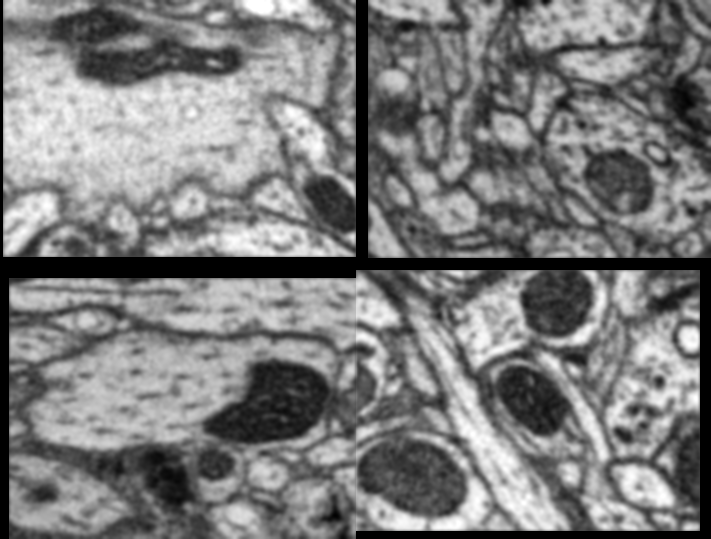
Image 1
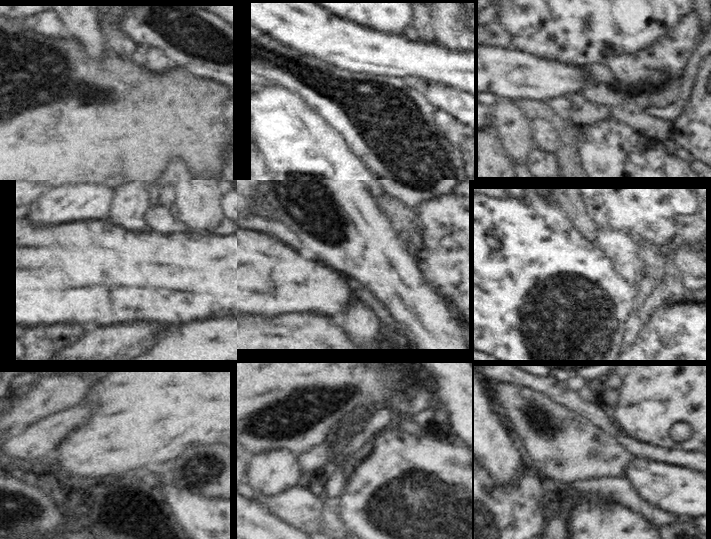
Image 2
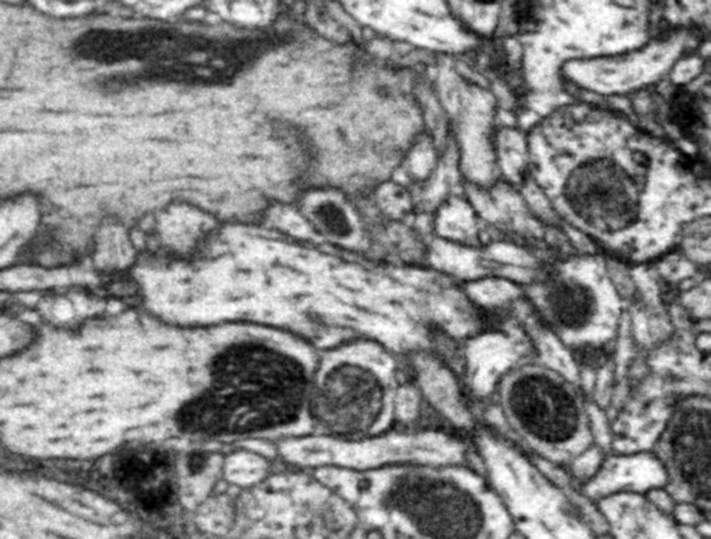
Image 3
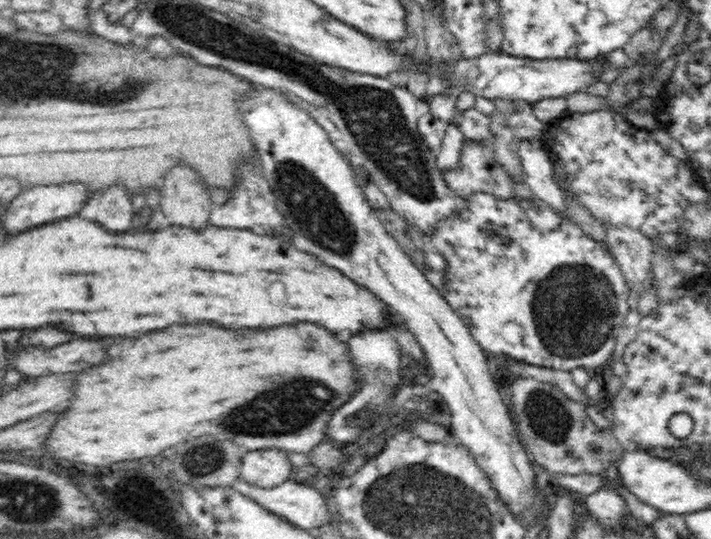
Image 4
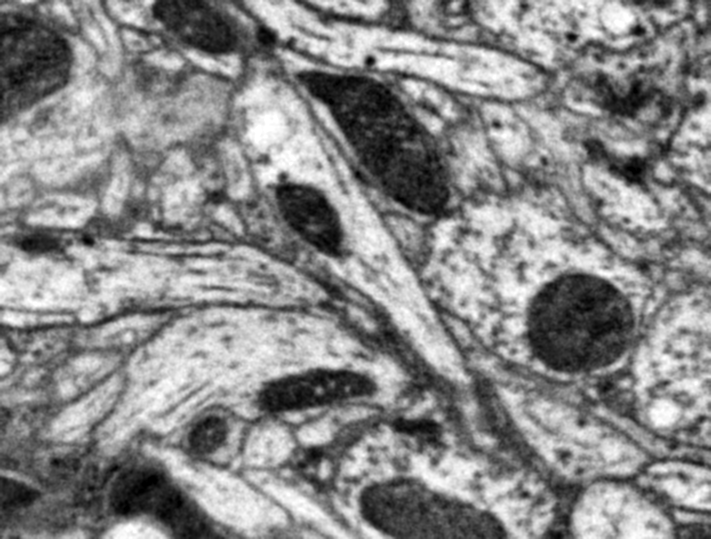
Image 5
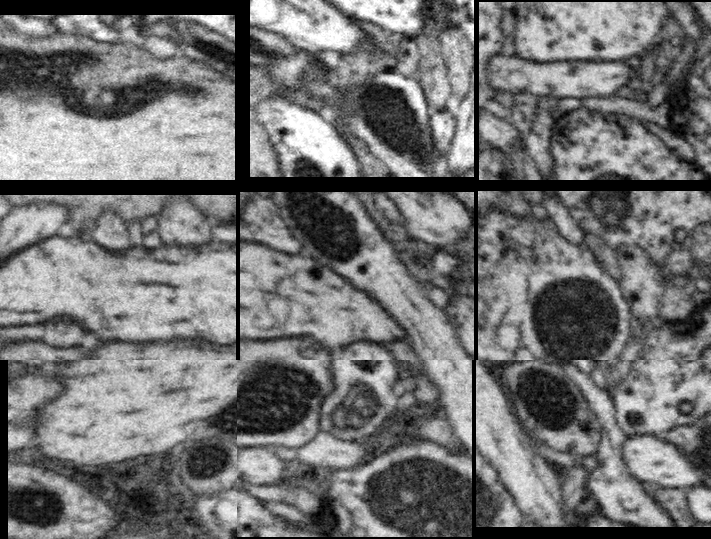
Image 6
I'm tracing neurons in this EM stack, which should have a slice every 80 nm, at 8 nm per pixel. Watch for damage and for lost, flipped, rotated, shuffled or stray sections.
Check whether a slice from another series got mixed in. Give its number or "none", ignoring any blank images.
none

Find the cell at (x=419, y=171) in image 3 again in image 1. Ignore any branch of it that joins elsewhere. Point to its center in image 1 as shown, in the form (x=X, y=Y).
(x=432, y=130)

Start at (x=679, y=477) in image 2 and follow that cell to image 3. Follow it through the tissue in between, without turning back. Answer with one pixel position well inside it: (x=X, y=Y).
(x=638, y=473)

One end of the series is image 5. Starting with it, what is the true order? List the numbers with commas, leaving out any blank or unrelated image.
5, 2, 4, 6, 1, 3

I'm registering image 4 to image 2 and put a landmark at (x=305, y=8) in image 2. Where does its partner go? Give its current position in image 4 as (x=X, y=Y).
(x=297, y=6)

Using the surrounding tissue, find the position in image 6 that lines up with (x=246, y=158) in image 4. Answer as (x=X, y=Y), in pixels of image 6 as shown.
(x=256, y=159)

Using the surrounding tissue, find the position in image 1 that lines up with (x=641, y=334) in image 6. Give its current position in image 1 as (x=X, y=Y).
(x=621, y=315)

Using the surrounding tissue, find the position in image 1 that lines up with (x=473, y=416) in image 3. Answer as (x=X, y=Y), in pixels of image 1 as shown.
(x=457, y=397)

